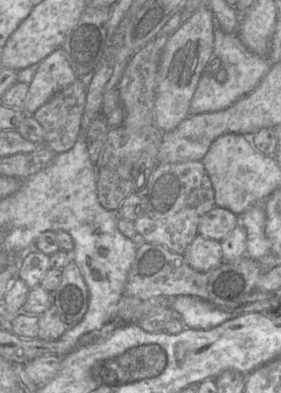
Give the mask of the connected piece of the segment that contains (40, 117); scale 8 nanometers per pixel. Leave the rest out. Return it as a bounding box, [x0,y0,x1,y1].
[32,78,87,154]

